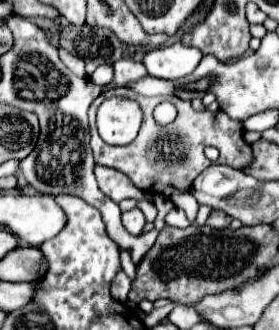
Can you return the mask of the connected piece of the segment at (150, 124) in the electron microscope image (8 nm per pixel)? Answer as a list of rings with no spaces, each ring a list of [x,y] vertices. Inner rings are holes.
[[[127,88],[110,90],[96,98],[89,108],[89,132],[91,132],[91,150],[93,150],[93,156],[95,156],[95,162],[123,172],[141,190],[151,190],[159,182],[159,194],[165,194],[165,196],[169,196],[173,192],[173,188],[181,188],[181,190],[189,188],[191,182],[205,168],[209,168],[213,164],[203,154],[205,146],[215,146],[219,150],[217,164],[227,164],[231,168],[241,170],[243,166],[247,166],[251,162],[251,146],[243,140],[243,124],[241,122],[227,118],[227,114],[223,114],[221,110],[217,110],[217,112],[195,112],[191,108],[191,102],[181,100],[177,96],[169,96],[167,100],[175,104],[179,114],[177,114],[173,124],[161,128],[153,120],[153,110],[161,100],[165,100],[165,98],[163,96],[153,96],[153,98],[141,96],[141,94],[135,94]],[[113,96],[133,96],[143,108],[143,124],[141,124],[139,136],[125,146],[105,144],[99,138],[96,127],[96,114],[99,106],[106,98]]]

